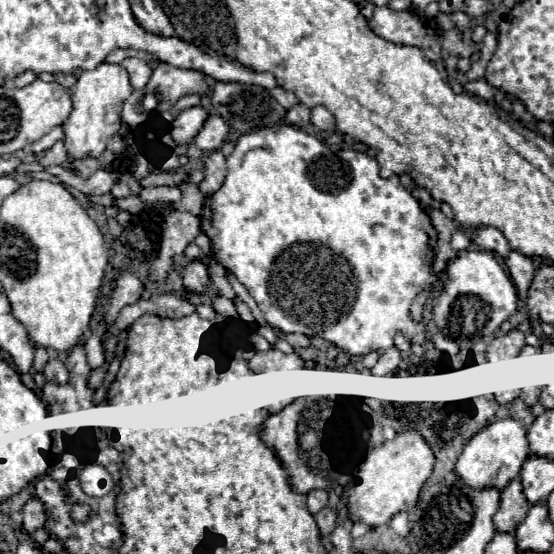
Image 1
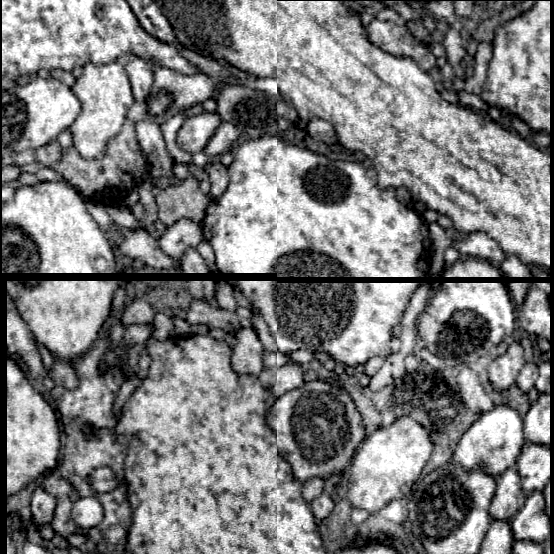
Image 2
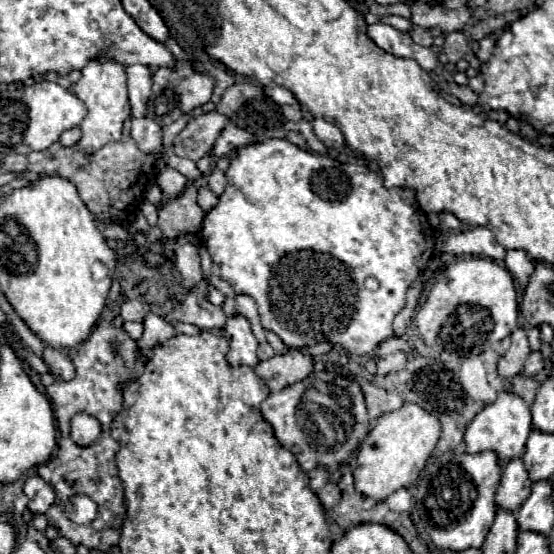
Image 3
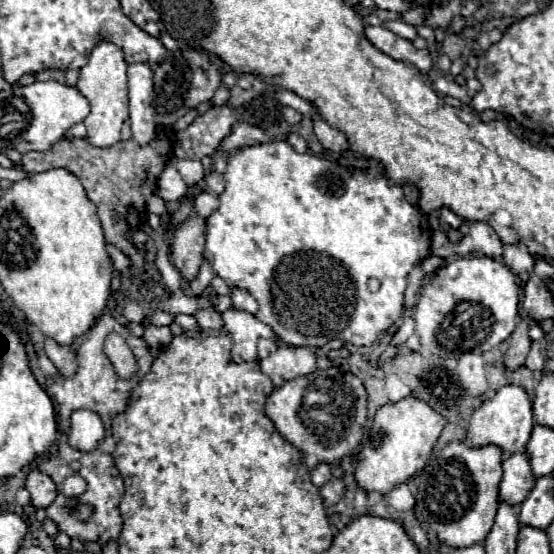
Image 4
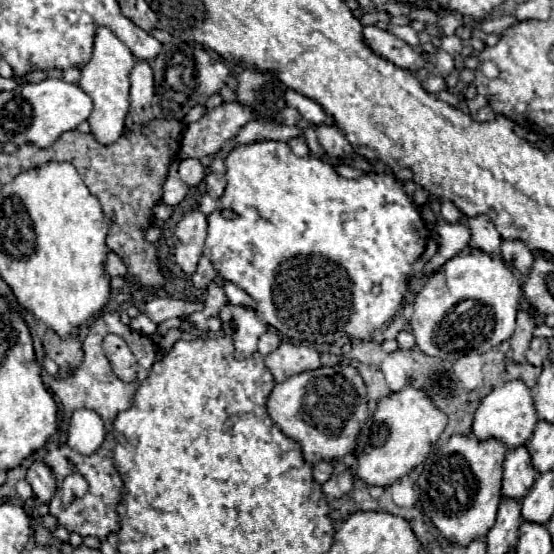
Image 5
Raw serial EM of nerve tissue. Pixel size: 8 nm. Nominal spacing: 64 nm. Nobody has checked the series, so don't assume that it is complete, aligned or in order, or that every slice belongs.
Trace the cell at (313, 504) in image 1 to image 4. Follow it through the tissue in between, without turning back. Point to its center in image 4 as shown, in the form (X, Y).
(322, 475)

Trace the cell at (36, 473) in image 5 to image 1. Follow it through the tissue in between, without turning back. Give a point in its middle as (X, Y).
(34, 520)

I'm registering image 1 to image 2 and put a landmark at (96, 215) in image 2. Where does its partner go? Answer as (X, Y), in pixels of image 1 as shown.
(94, 208)

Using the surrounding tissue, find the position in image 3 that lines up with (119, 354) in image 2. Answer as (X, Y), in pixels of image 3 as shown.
(112, 350)

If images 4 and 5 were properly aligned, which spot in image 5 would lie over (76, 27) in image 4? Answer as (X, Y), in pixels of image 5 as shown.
(76, 27)

